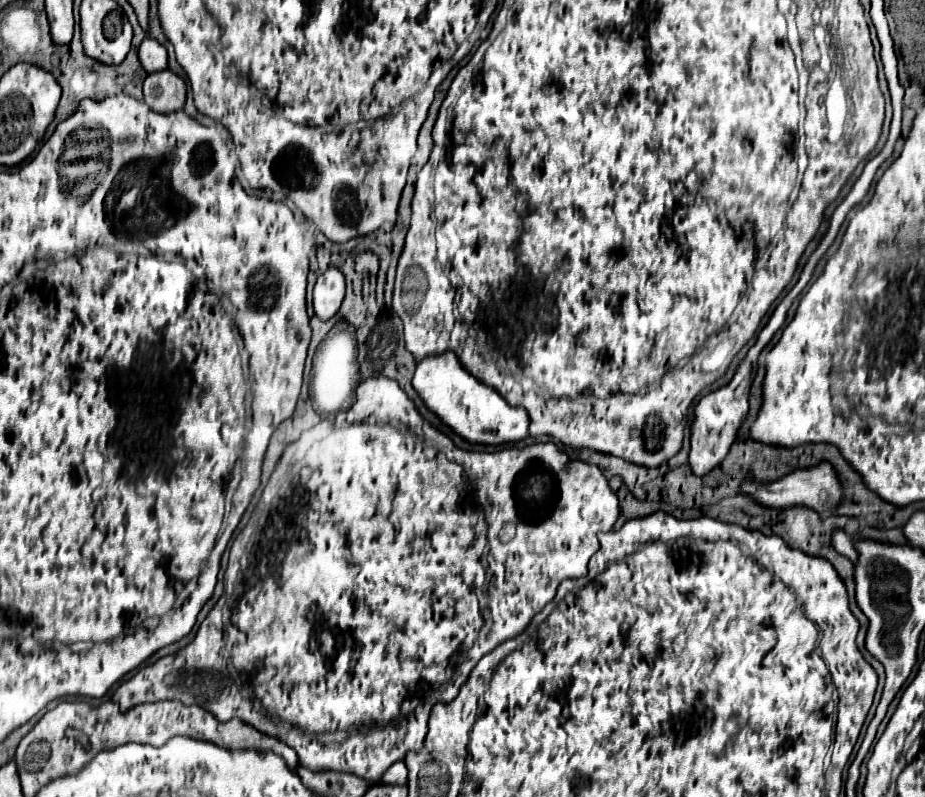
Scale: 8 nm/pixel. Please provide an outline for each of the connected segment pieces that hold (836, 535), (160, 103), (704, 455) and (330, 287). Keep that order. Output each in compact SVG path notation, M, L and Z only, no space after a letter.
M835 528L835 530L831 532L831 544L833 544L833 548L835 548L839 554L847 556L851 562L855 560L857 552L855 552L855 548L853 548L853 544L851 544L851 538L845 534L843 528Z
M169 68L149 74L143 84L145 104L155 112L181 110L185 104L185 90L185 82Z
M747 356L741 366L737 368L737 374L733 380L703 396L699 404L695 406L695 420L691 424L691 452L689 452L689 464L697 476L705 476L711 472L717 464L723 462L727 452L731 450L733 442L737 440L739 428L743 426L747 412L749 412L749 388L751 388L751 372L753 372L753 358Z
M327 270L321 274L313 288L313 308L321 320L329 320L339 312L345 296L345 278L339 270Z

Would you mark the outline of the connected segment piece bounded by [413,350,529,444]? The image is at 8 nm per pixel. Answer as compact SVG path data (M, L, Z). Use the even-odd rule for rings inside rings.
M451 350L423 358L417 364L413 386L443 424L453 428L465 440L477 444L503 444L523 440L529 434L529 414L519 406L509 406L501 394L483 386L483 382L477 382L477 378L457 362L457 356Z

